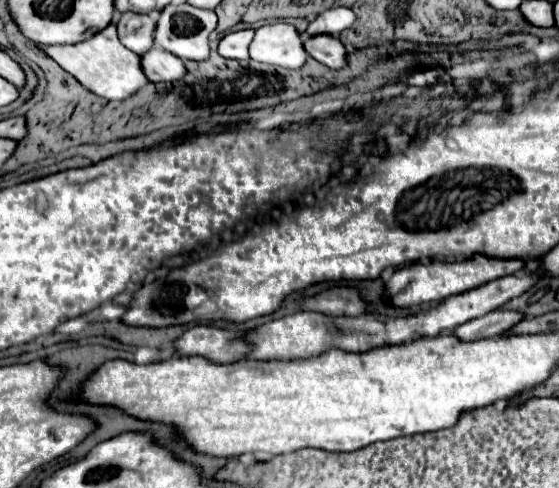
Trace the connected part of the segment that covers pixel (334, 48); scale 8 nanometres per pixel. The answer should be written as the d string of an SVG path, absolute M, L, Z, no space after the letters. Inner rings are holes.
M302 35L302 45L310 57L324 63L326 67L330 67L330 69L344 67L346 49L340 39L336 39L332 35L316 35L316 37Z

